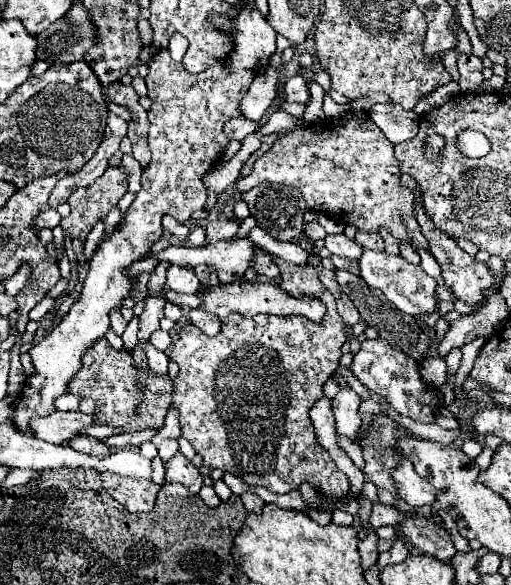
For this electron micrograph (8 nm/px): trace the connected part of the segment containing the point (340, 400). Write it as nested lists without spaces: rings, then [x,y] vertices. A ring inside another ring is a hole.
[[[341,388],[331,400],[331,408],[337,420],[337,432],[351,440],[355,440],[355,432],[361,426],[361,418],[357,412],[359,402],[361,398],[351,388]]]

